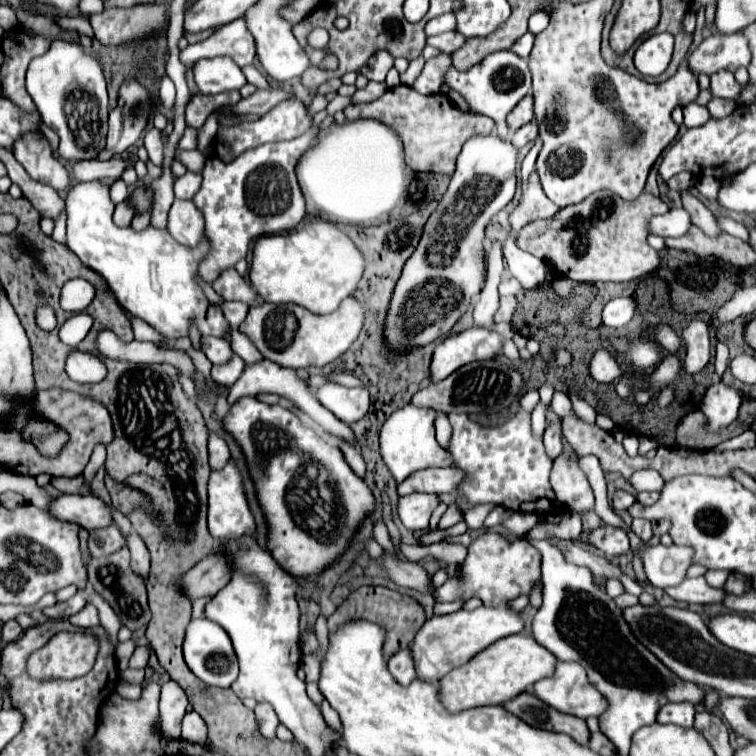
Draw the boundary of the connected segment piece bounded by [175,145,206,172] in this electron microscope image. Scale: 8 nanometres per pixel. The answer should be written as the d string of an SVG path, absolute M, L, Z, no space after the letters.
M179 146L175 150L175 158L179 160L189 171L192 172L201 172L206 158L205 156L198 150L195 152L185 152L180 150Z

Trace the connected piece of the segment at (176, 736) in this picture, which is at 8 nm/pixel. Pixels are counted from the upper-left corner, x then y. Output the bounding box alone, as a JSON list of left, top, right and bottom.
[159,680,187,740]

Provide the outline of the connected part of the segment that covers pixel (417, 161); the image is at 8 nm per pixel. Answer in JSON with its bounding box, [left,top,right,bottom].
[345,86,495,174]

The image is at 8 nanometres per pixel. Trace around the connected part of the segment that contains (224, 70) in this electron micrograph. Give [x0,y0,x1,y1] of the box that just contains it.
[193,56,247,94]

